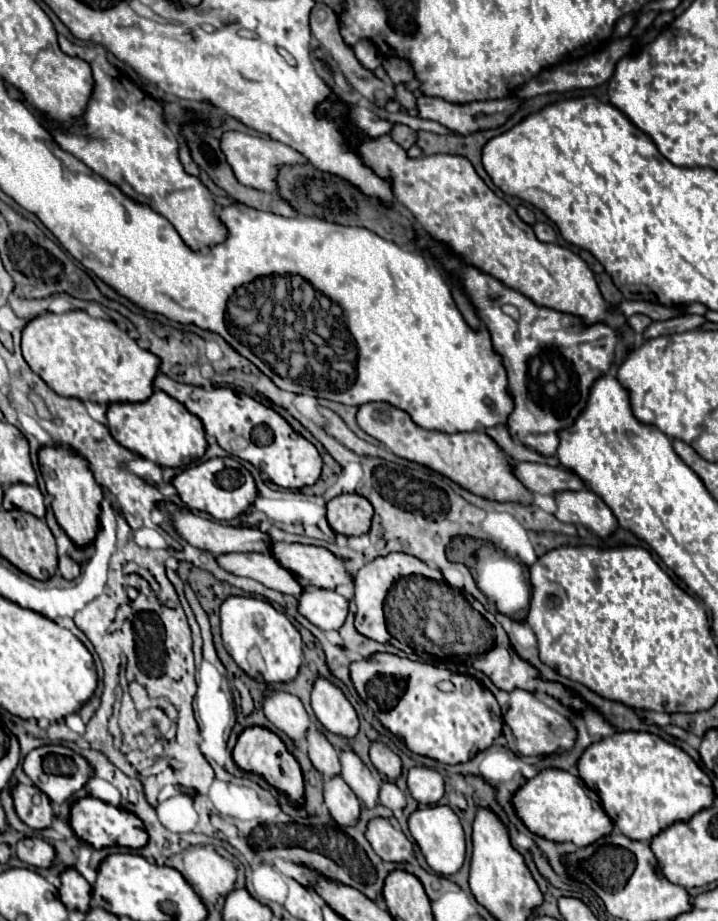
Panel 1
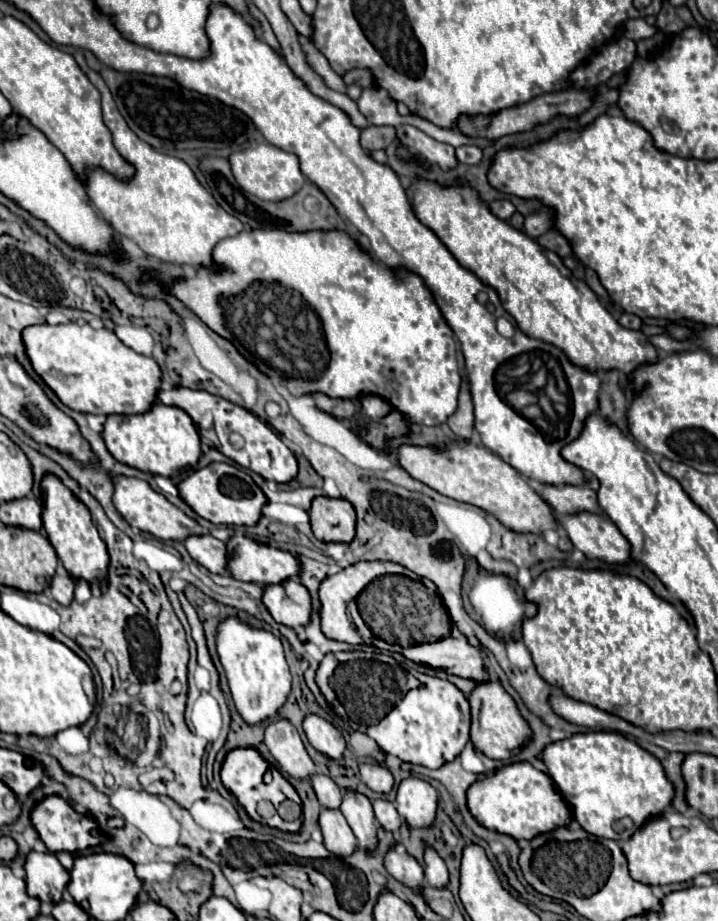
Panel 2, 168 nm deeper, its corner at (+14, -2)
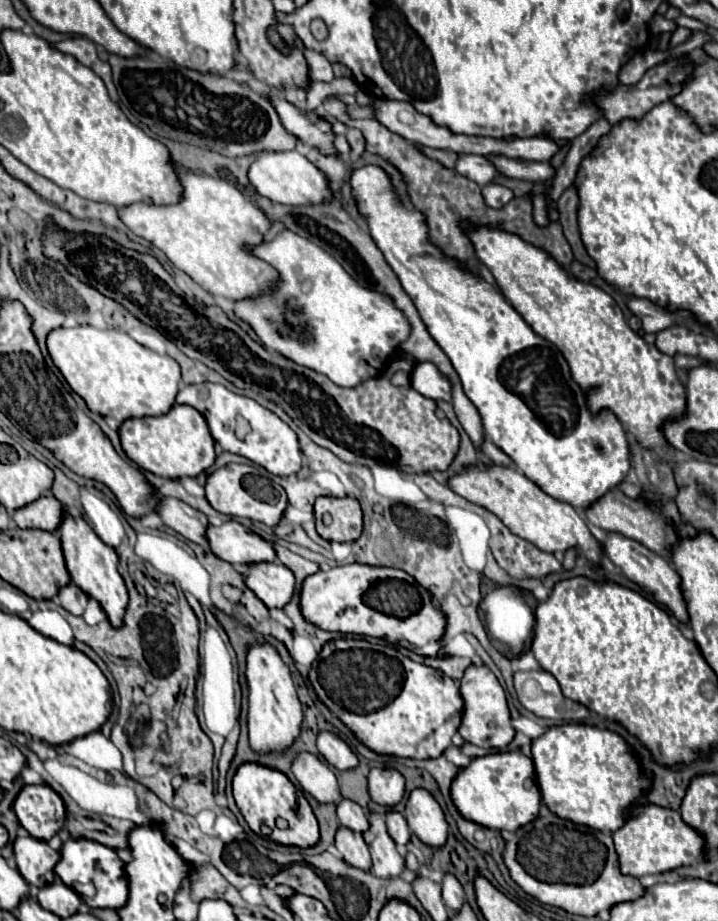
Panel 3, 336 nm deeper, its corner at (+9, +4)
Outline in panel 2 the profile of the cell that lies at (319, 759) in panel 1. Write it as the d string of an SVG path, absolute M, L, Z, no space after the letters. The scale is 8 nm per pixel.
M324 773L310 775L310 783L312 783L312 789L316 791L316 797L322 807L338 807L340 805L342 791L328 775L324 775Z

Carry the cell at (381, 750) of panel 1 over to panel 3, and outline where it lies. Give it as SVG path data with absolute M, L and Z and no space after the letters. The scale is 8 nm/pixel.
M371 769L369 797L377 805L395 807L405 795L405 779L397 769Z

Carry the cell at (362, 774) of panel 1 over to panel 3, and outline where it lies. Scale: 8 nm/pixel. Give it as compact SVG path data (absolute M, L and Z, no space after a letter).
M367 813L371 829L365 833L365 843L371 851L371 873L381 879L399 877L405 871L405 859L397 853L393 839L387 833L385 821L377 813Z

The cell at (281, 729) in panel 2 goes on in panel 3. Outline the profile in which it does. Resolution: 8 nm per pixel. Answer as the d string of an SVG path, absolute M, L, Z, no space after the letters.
M301 753L293 761L293 775L301 787L311 793L319 803L337 803L341 801L339 785L335 773L329 765L323 765L315 755Z

